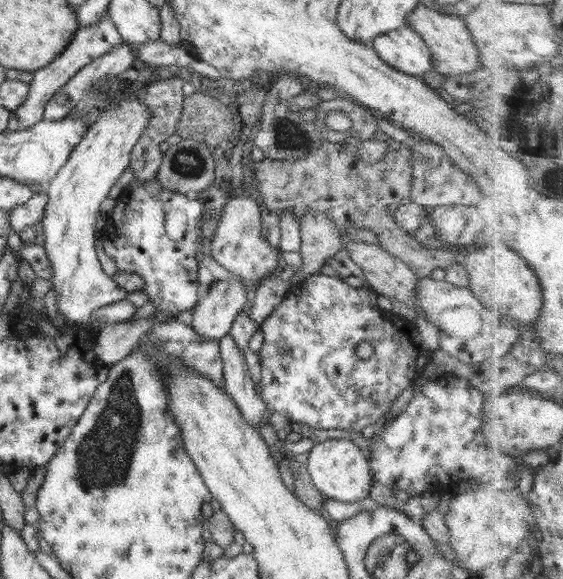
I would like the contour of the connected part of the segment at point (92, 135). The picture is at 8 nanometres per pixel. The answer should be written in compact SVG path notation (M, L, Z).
M138 97L120 100L118 104L114 102L112 107L109 105L100 113L99 120L87 129L80 143L76 144L72 150L68 161L45 187L48 203L40 226L45 237L43 246L52 269L51 290L54 291L54 299L60 315L72 326L90 323L94 319L95 312L101 307L124 300L128 296L128 292L102 270L96 253L96 237L94 236L96 215L98 211L100 212L100 203L108 197L110 189L129 167L134 144L144 132L144 128L148 126L148 118L150 118L150 113Z

